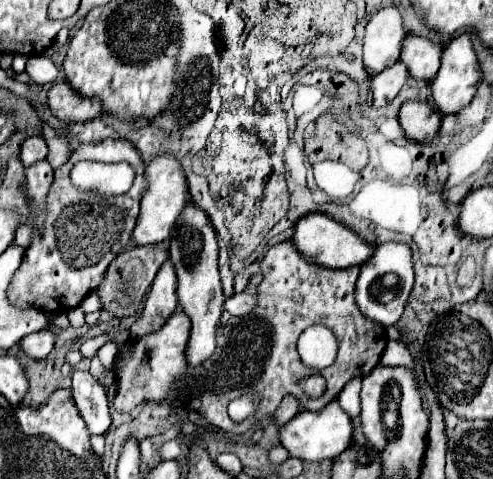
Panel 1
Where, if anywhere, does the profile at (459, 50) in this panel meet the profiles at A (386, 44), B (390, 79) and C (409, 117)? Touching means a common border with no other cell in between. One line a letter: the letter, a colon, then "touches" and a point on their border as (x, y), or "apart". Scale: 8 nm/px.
A: apart
B: apart
C: touches (437, 109)

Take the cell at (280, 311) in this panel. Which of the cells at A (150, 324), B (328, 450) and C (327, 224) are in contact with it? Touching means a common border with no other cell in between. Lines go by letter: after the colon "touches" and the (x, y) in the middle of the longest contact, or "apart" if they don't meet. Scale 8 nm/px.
A: touches (158, 328)
B: touches (319, 409)
C: touches (315, 263)

